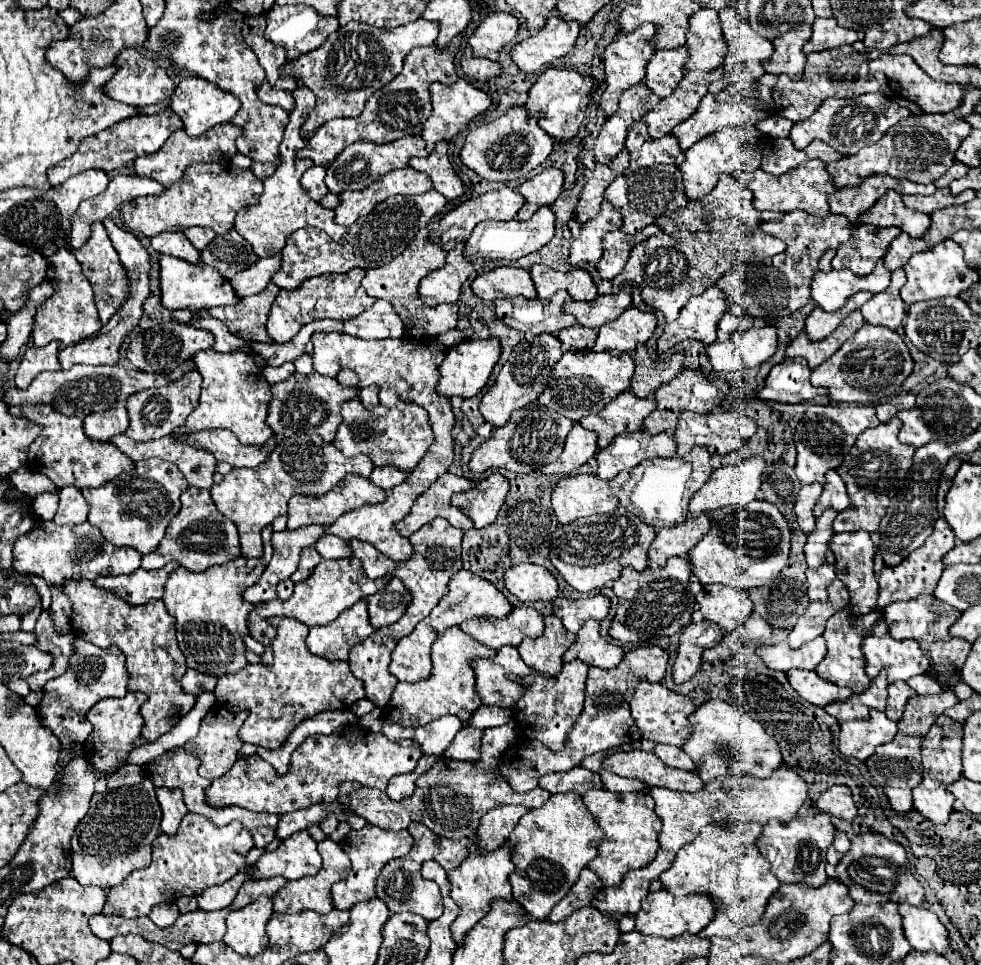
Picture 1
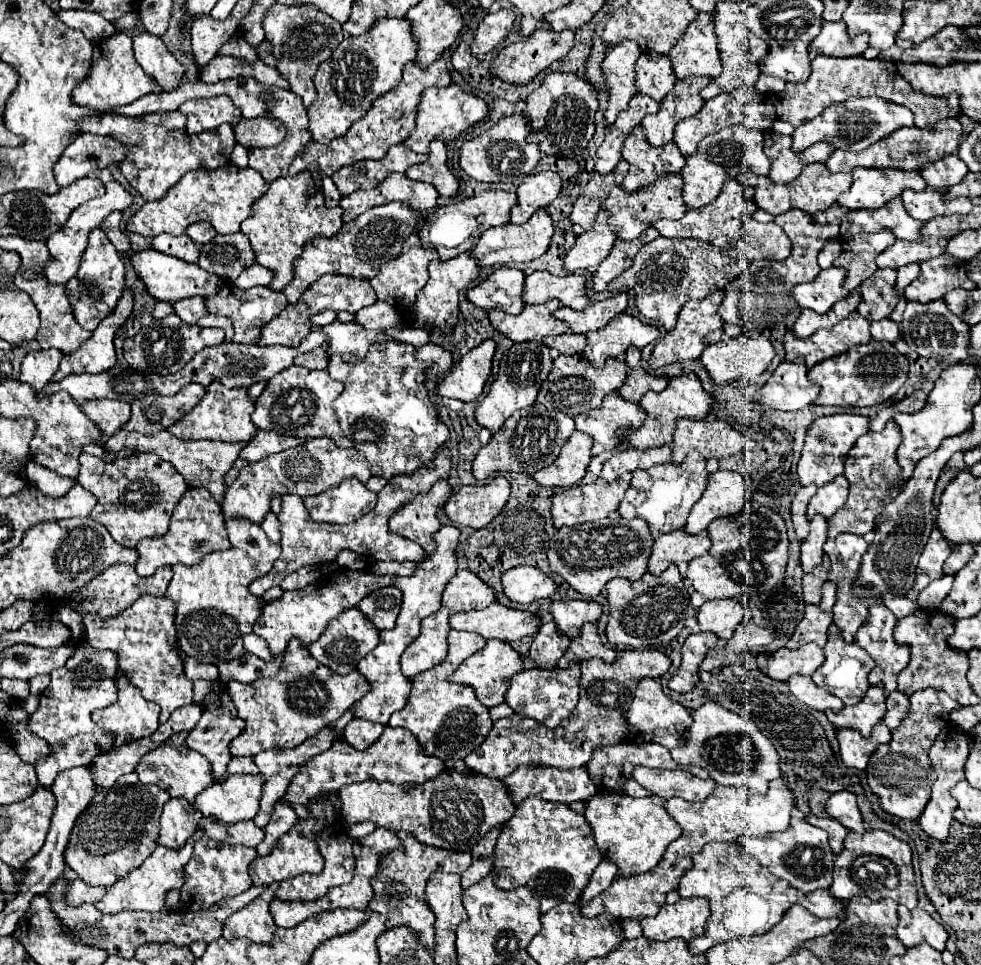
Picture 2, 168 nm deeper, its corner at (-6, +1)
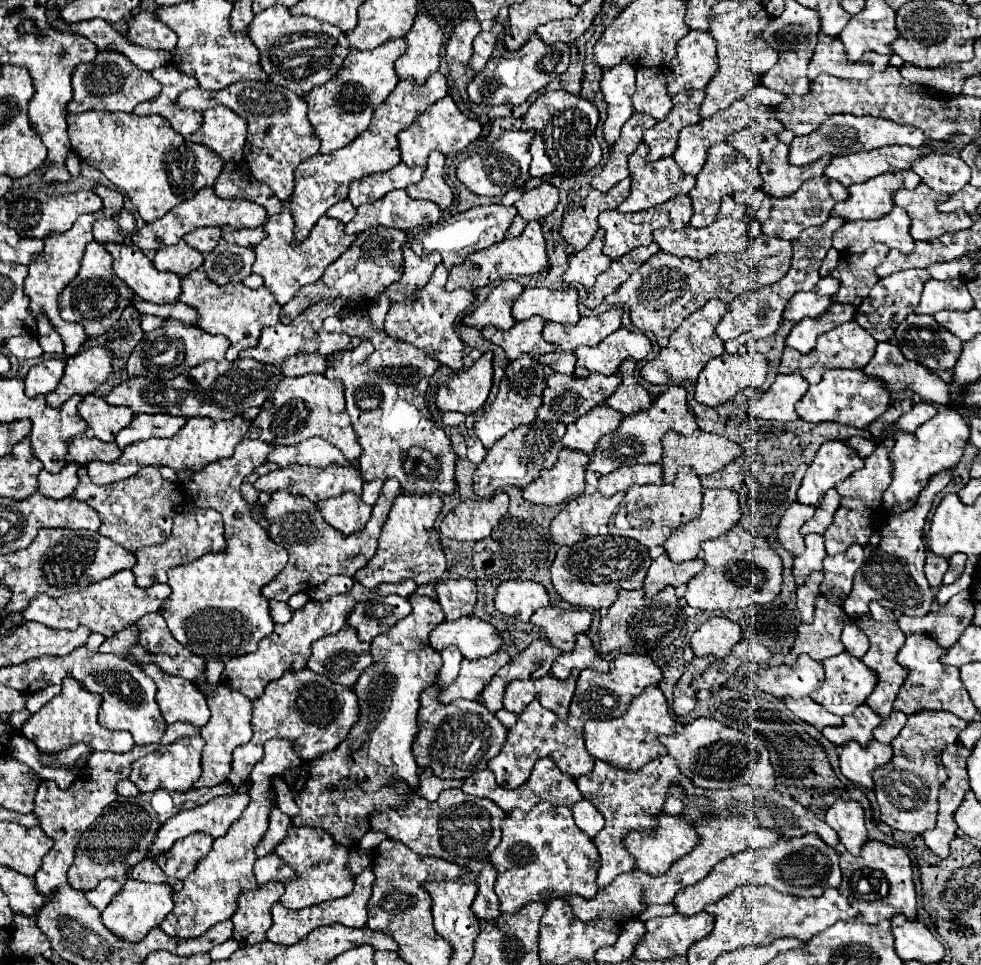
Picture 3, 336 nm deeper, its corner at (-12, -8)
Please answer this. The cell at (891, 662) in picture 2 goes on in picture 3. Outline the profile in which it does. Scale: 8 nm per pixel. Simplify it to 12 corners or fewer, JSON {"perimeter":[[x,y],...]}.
{"perimeter":[[878,603],[858,617],[870,649],[862,657],[876,671],[874,711],[888,719],[906,679],[896,655],[904,633],[896,615]]}

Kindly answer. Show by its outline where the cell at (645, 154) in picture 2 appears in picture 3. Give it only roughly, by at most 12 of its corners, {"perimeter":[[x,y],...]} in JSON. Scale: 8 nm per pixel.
{"perimeter":[[646,143],[628,157],[632,191],[622,213],[688,193],[694,175],[672,157],[646,161]]}

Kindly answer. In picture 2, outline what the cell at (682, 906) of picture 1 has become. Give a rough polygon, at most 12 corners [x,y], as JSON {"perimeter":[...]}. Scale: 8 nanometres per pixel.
{"perimeter":[[680,898],[644,918],[646,940],[690,940],[710,918],[706,898]]}

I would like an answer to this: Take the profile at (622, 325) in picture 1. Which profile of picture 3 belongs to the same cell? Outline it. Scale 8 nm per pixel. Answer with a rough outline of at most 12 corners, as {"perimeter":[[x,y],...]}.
{"perimeter":[[618,329],[596,347],[576,349],[576,377],[612,375],[628,357],[644,359],[644,333]]}

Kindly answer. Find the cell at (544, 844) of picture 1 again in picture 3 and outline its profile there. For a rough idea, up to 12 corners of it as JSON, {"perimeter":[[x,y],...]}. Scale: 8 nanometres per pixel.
{"perimeter":[[568,807],[502,823],[500,911],[542,893],[592,899],[600,853]]}

